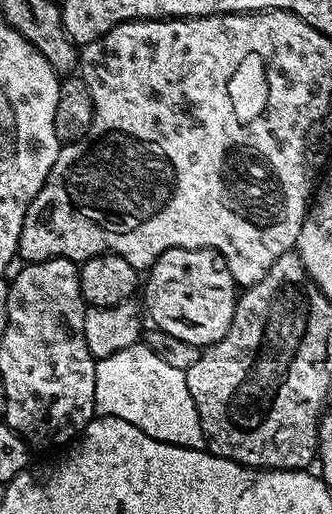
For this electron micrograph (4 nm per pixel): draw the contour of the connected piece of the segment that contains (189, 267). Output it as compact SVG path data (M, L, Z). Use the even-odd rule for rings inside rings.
M173 247L164 252L155 262L148 268L147 277L144 279L144 291L146 287L146 303L144 302L144 311L155 328L164 333L172 333L172 337L180 337L180 341L188 341L188 345L196 345L199 349L211 347L216 341L220 341L224 337L224 333L228 333L228 329L232 325L232 317L234 316L234 307L238 304L240 294L239 288L236 286L232 273L228 269L228 265L224 261L224 257L220 253L216 253L212 249L180 249Z

